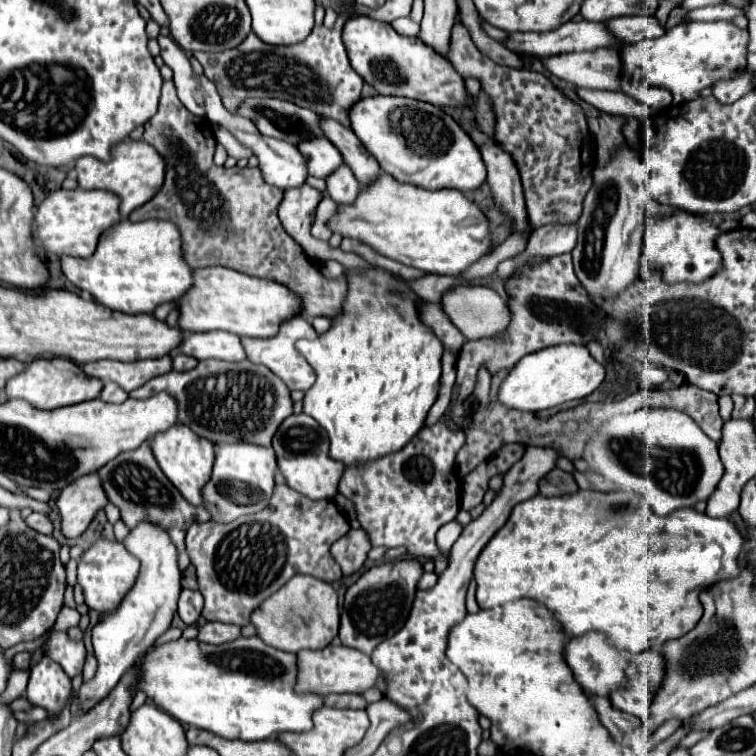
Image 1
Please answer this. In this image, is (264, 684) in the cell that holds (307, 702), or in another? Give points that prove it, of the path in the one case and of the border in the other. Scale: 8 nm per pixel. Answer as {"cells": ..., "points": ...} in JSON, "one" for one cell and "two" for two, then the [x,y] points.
{"cells":"one","points":[[286,699]]}

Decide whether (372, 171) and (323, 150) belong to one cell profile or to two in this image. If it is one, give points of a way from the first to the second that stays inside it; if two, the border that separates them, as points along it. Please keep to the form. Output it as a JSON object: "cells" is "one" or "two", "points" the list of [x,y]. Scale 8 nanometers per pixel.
{"cells":"two","points":[[326,138],[330,139],[331,143],[335,145],[337,149],[339,149],[341,155],[343,155],[344,164]]}

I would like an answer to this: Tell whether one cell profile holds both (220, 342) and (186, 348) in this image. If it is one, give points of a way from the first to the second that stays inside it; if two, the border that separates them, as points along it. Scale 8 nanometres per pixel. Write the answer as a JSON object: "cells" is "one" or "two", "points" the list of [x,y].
{"cells":"one","points":[[216,348],[198,342]]}

